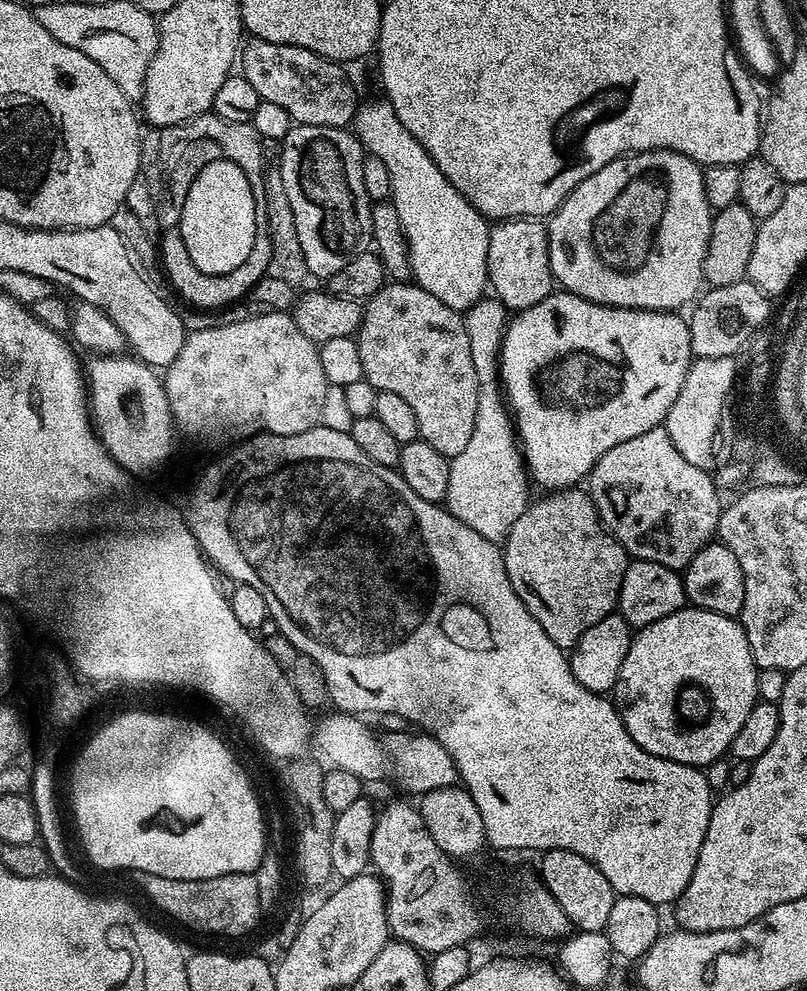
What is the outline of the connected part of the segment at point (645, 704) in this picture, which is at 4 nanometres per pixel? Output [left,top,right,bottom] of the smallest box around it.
[614,606,760,766]

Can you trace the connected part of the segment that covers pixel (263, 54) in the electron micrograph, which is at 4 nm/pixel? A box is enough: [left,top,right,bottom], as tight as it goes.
[238,38,358,129]

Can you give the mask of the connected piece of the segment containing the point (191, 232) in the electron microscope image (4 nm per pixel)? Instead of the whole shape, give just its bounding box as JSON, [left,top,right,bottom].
[179,160,256,276]

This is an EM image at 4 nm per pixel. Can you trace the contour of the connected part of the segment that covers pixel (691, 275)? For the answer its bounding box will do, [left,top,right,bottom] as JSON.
[547,148,714,312]

